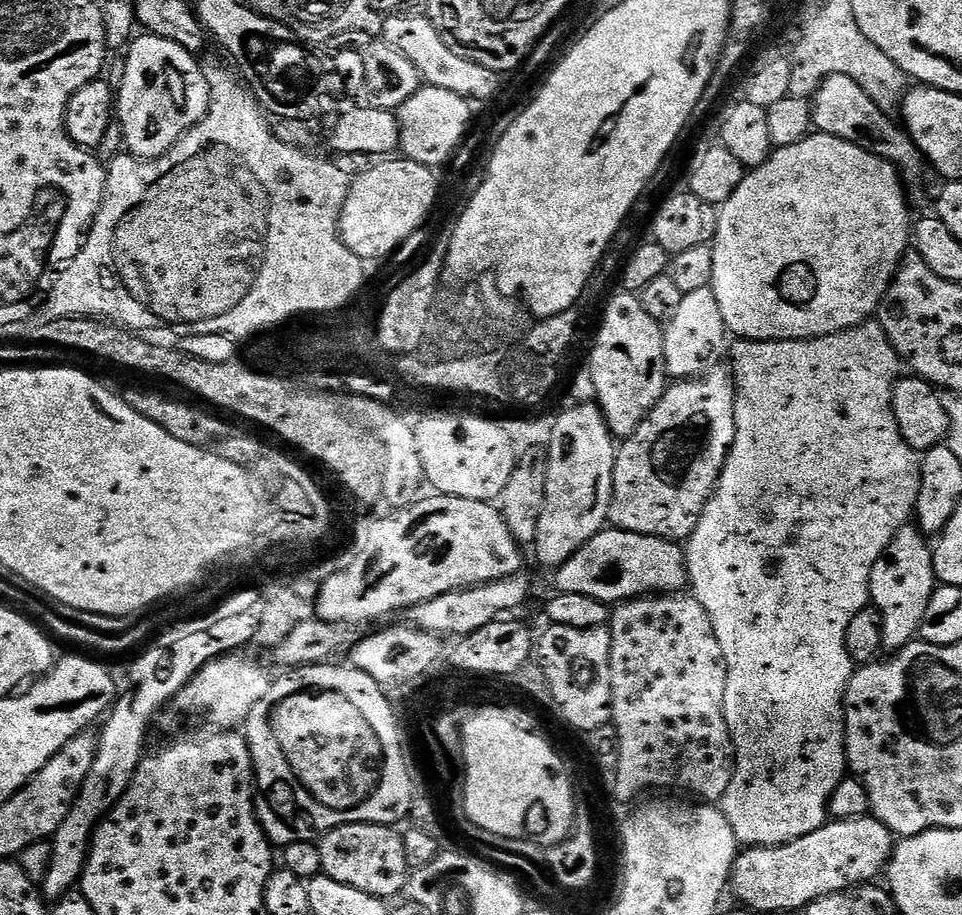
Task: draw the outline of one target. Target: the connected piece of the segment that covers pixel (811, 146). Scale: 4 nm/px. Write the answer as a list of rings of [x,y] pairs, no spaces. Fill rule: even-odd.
[[[821,132],[809,134],[805,140],[794,146],[775,149],[765,164],[751,169],[738,186],[738,190],[730,194],[726,203],[719,205],[716,236],[711,242],[714,278],[710,287],[714,298],[718,298],[718,307],[722,309],[722,318],[729,333],[742,340],[813,340],[819,336],[845,332],[857,328],[860,324],[869,323],[879,313],[884,292],[892,285],[896,271],[900,269],[900,263],[904,260],[904,253],[910,248],[914,220],[913,217],[908,217],[908,200],[904,197],[903,187],[905,188],[902,177],[892,164],[879,160],[874,154],[859,148],[857,144]]]

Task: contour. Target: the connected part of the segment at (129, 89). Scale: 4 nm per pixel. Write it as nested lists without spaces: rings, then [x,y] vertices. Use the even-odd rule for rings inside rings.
[[[140,34],[126,49],[125,77],[118,86],[118,99],[114,109],[118,117],[118,128],[124,131],[124,144],[129,153],[142,160],[153,160],[169,152],[180,139],[195,126],[210,106],[210,90],[204,77],[201,61],[188,52],[178,42],[158,38],[149,34]]]

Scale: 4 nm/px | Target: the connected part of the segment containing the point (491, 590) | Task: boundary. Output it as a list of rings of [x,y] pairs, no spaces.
[[[527,575],[511,576],[505,580],[495,580],[489,584],[477,584],[474,588],[460,588],[456,592],[447,592],[433,600],[407,609],[406,616],[411,627],[422,628],[435,632],[442,638],[456,636],[463,638],[472,632],[482,630],[490,622],[501,619],[505,614],[512,614],[515,608],[520,608],[528,600]]]

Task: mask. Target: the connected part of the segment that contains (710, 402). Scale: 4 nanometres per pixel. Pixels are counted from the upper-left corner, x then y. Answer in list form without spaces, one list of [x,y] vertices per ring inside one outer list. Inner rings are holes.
[[[717,366],[694,380],[681,380],[665,388],[664,396],[650,410],[633,436],[619,445],[614,466],[612,508],[608,511],[611,527],[634,534],[657,536],[663,540],[687,541],[702,518],[702,510],[712,501],[720,472],[734,446],[734,402],[736,389],[727,367]]]

